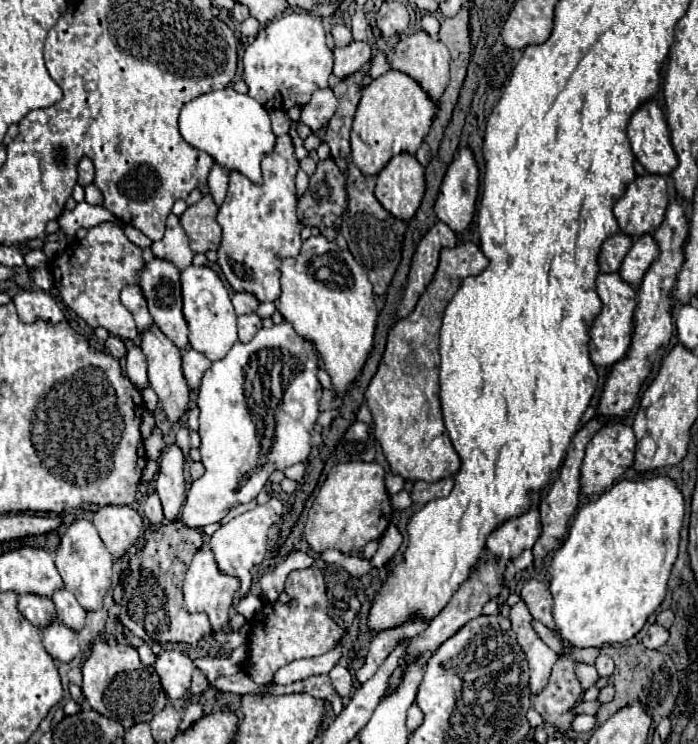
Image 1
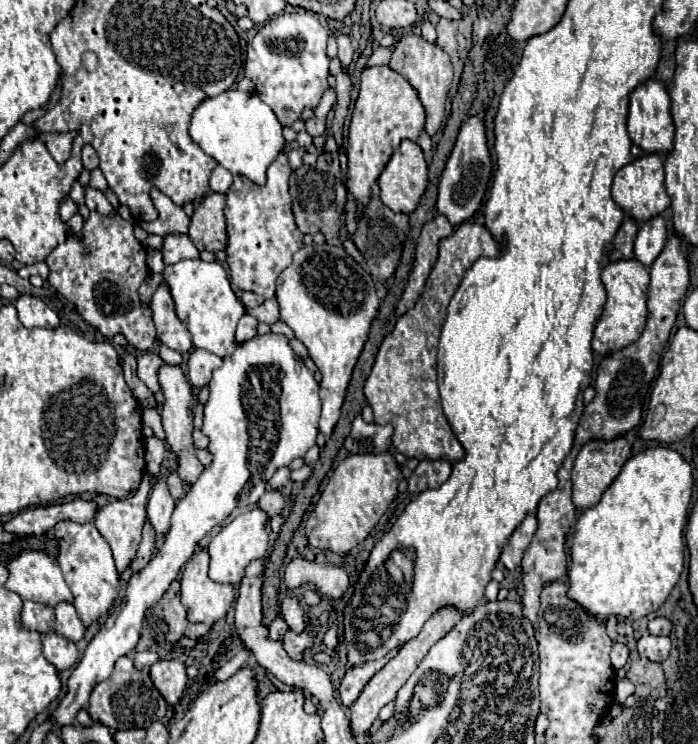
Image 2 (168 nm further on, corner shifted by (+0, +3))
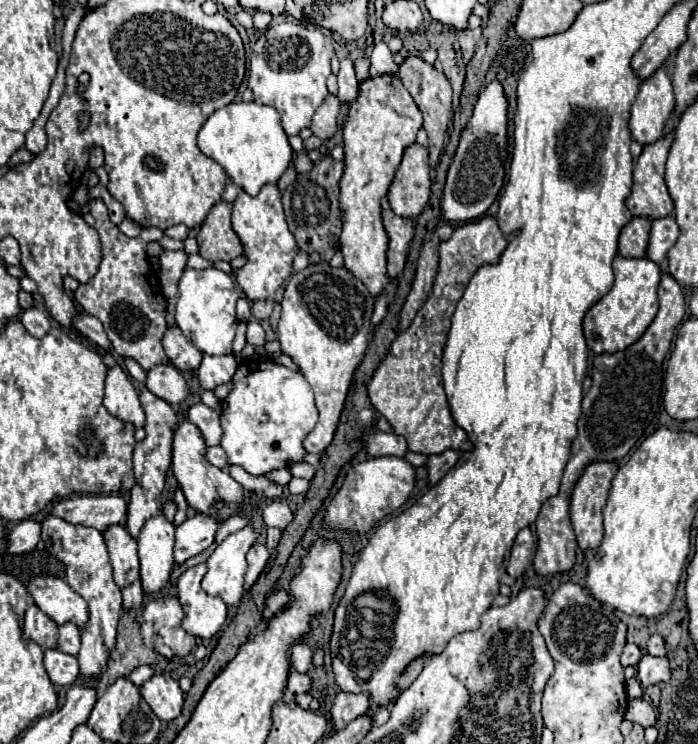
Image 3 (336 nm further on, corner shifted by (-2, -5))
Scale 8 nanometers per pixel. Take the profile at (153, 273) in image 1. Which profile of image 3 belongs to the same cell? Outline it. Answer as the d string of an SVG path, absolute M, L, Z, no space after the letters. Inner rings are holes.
M166 328L162 344L172 366L176 366L178 370L196 370L200 366L202 352L192 346L178 328Z

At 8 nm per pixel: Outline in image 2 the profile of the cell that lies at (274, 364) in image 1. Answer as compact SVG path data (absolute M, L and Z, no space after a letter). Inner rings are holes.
M268 332L238 344L234 354L226 356L222 366L212 372L208 388L210 398L204 406L202 432L210 440L208 450L212 464L204 468L200 478L190 484L184 498L178 500L162 548L156 550L146 568L130 578L124 598L116 602L98 634L88 644L84 660L78 662L70 676L68 694L50 714L58 728L74 724L78 708L88 706L92 688L110 676L120 656L136 648L146 610L162 598L170 582L194 554L196 544L232 510L256 504L272 474L280 466L288 466L294 458L304 458L308 448L316 444L320 418L318 382L302 358L296 356L286 336Z

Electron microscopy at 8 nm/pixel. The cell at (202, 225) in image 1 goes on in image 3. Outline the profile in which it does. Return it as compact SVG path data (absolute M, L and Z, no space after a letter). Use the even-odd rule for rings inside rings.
M220 202L208 214L204 226L198 230L198 246L200 254L212 262L218 260L234 260L244 254L242 242L232 228L232 204Z

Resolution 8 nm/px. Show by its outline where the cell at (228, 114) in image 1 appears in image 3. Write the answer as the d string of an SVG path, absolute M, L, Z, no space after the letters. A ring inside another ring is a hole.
M232 102L216 110L198 132L198 148L216 160L228 178L250 196L256 196L266 184L276 184L292 162L292 148L282 130L278 112L270 106L258 106L256 102Z

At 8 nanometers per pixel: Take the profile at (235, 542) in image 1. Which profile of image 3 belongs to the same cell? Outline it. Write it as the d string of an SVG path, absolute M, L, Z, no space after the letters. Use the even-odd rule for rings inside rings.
M246 526L218 544L206 562L208 572L202 578L202 588L210 596L222 598L226 606L238 606L244 596L246 552L254 542L256 532L252 526Z

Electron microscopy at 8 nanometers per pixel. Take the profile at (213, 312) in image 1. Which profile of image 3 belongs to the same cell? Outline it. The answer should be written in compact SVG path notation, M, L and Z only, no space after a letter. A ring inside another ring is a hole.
M218 268L186 270L178 286L180 298L176 304L176 324L182 334L202 354L232 354L232 340L236 336L236 300L238 290L228 274Z

